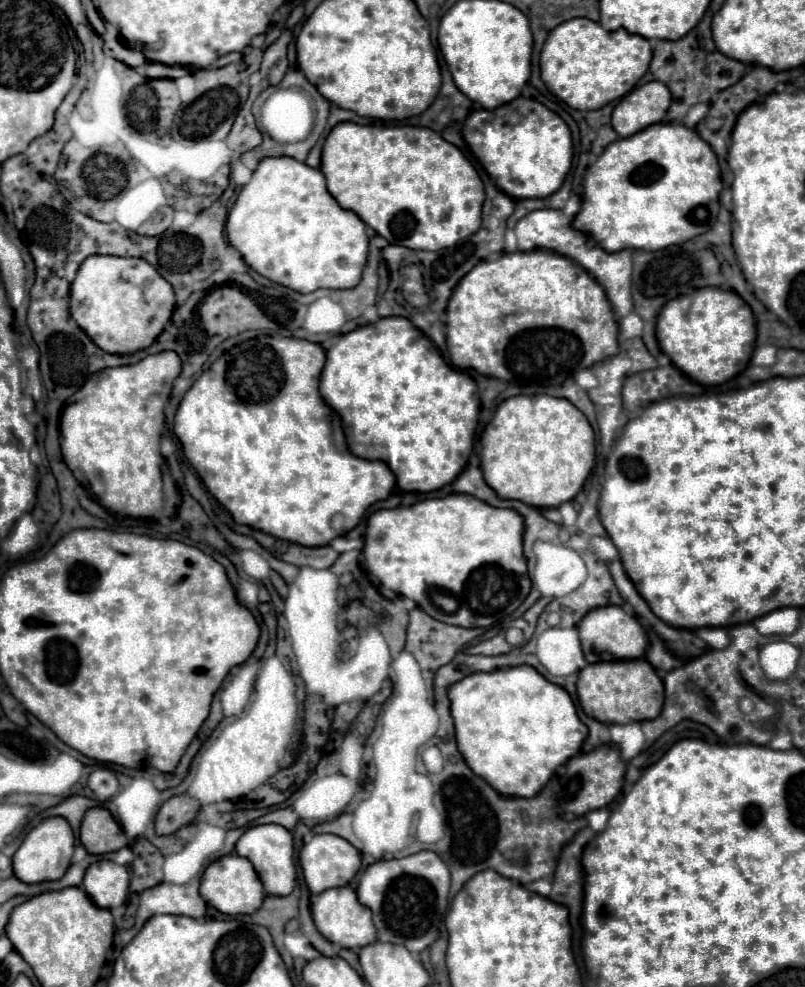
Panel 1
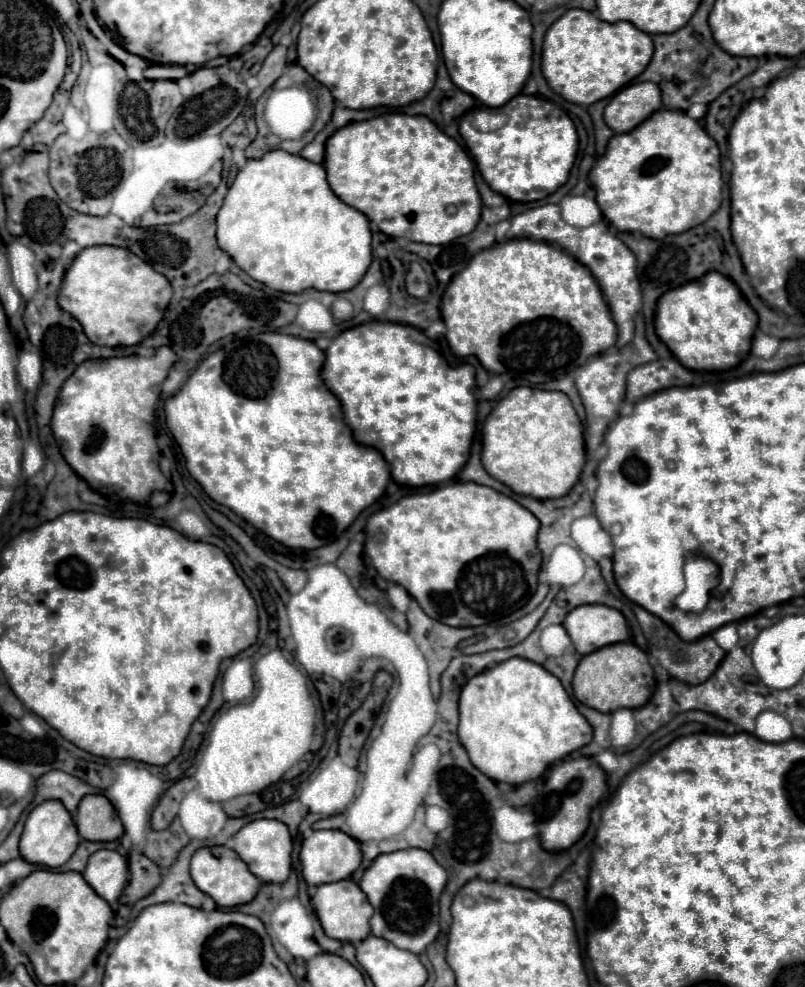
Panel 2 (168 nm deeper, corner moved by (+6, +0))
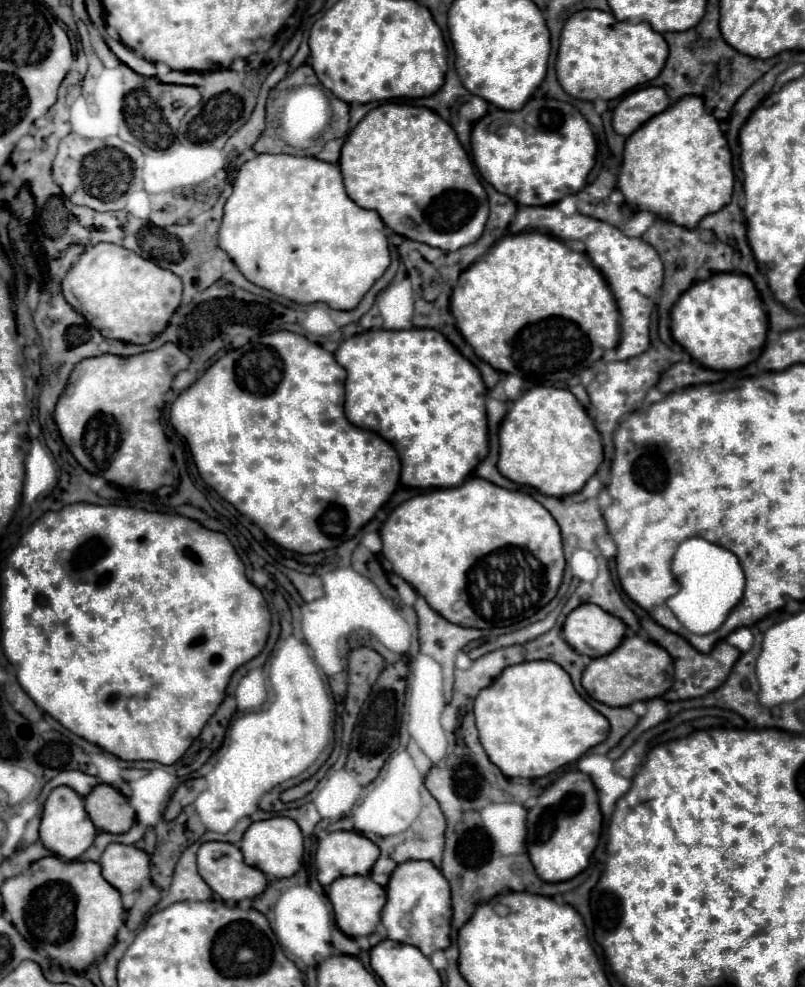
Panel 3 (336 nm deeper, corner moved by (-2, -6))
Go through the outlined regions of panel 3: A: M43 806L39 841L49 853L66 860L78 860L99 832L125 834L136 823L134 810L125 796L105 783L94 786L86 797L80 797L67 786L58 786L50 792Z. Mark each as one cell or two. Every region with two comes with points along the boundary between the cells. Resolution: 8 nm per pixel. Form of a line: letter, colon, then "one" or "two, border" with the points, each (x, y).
A: two, border (84, 797), (83, 804), (86, 814), (99, 831)

